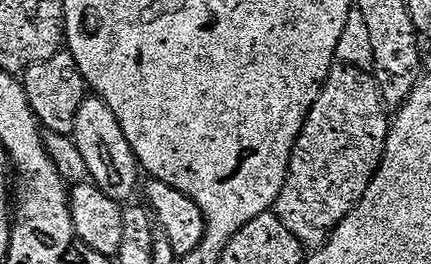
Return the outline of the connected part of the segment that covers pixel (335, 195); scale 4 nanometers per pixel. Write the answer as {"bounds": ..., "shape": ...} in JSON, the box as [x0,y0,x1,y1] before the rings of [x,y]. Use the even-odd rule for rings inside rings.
{"bounds":[274,63,390,245],"shape":[[[348,63],[342,64],[341,67],[340,64],[334,65],[329,69],[328,75],[324,78],[320,90],[317,91],[316,97],[312,101],[312,108],[304,116],[304,123],[300,126],[300,136],[296,138],[296,144],[292,147],[292,160],[288,162],[288,175],[284,178],[284,188],[280,191],[280,195],[274,204],[274,213],[280,218],[282,225],[286,225],[286,229],[290,229],[290,233],[294,233],[294,237],[298,237],[298,241],[305,245],[323,244],[330,232],[351,213],[352,208],[356,206],[356,202],[363,197],[364,191],[370,185],[370,181],[380,165],[380,158],[384,155],[384,142],[388,136],[390,119],[389,116],[384,116],[386,104],[380,97],[379,89],[376,88],[375,78],[365,68],[364,71],[360,67],[351,67]]]}

